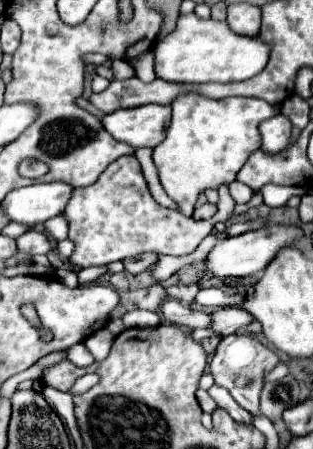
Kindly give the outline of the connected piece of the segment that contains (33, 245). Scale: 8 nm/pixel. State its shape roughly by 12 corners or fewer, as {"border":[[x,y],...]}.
{"border":[[28,230],[16,240],[20,250],[48,254],[52,240],[40,230]]}

